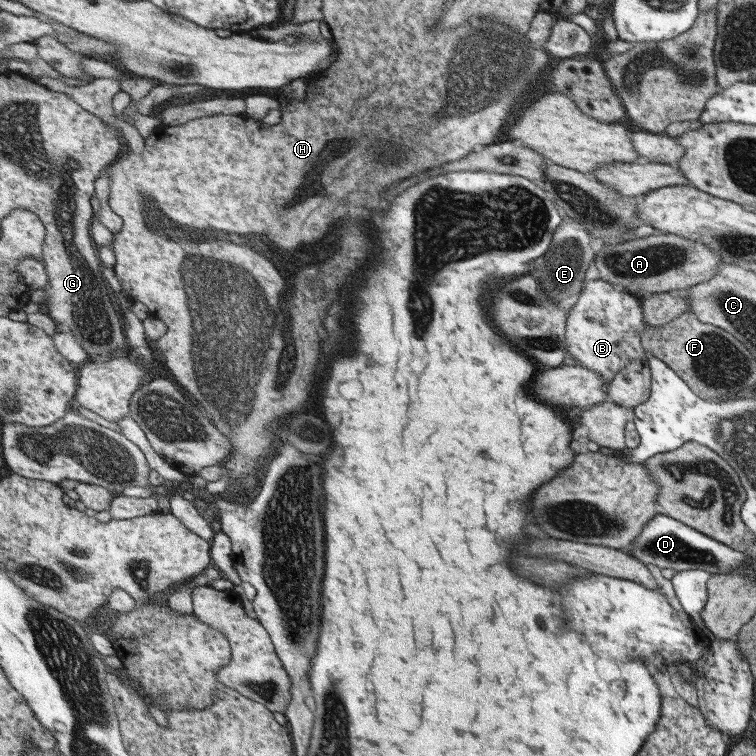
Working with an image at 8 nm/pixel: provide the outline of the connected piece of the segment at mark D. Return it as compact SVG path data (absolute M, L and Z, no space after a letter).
M654 516L649 523L643 527L642 534L634 539L631 544L631 552L638 561L642 561L644 565L653 564L660 568L671 568L675 572L689 569L703 569L705 572L711 573L731 573L731 570L737 571L739 567L745 567L747 562L747 554L739 552L721 544L715 540L711 540L705 534L685 526L682 522L673 520L669 516Z

